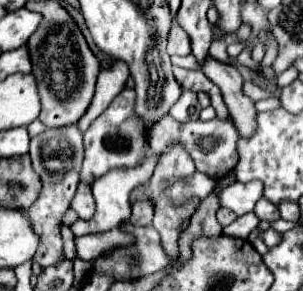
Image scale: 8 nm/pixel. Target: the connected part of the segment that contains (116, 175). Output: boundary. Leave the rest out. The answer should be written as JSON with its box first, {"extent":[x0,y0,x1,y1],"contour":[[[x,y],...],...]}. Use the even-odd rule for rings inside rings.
{"extent":[72,153,156,233],"contour":[[[152,153],[152,159],[144,163],[144,167],[140,167],[140,171],[126,171],[124,169],[112,169],[110,173],[106,173],[106,177],[100,177],[94,185],[92,185],[92,193],[94,193],[94,199],[96,199],[96,215],[88,221],[84,219],[78,219],[74,225],[72,225],[72,231],[74,233],[104,233],[104,231],[110,231],[114,227],[120,225],[122,219],[128,219],[130,217],[130,205],[128,205],[128,195],[130,191],[140,185],[140,183],[146,183],[150,177],[152,177],[152,171],[154,171],[154,165],[156,165],[156,153]]]}

